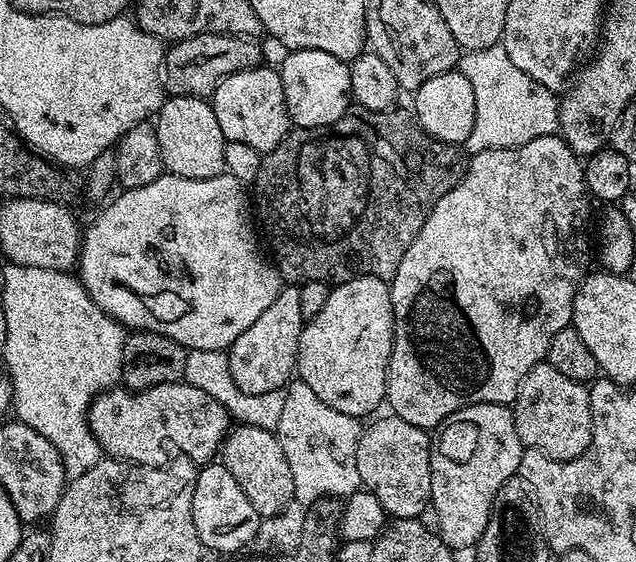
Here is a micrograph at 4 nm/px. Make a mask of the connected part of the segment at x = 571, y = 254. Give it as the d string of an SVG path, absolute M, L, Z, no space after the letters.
M560 134L548 135L547 137L535 137L535 141L527 141L527 145L519 145L511 149L487 149L483 153L472 156L472 158L468 160L465 176L459 181L459 185L455 185L455 189L451 189L451 193L447 193L437 202L435 209L431 209L431 213L427 217L423 229L419 229L415 241L411 241L411 249L407 249L407 253L403 253L403 261L399 261L399 269L391 281L389 296L391 297L391 305L393 306L393 348L391 349L391 357L389 358L389 376L385 382L385 393L387 396L387 407L389 407L388 410L392 412L392 414L403 421L407 421L407 425L436 429L444 423L448 415L472 403L512 404L513 398L519 393L519 385L523 381L523 377L527 377L529 370L531 370L536 363L542 362L542 360L548 356L549 346L555 337L555 333L559 333L559 329L570 326L573 322L575 293L579 289L581 282L585 280L587 272L590 270L589 247L591 251L591 233L589 237L589 203L591 204L591 196L585 187L585 168L582 160L566 145Z

